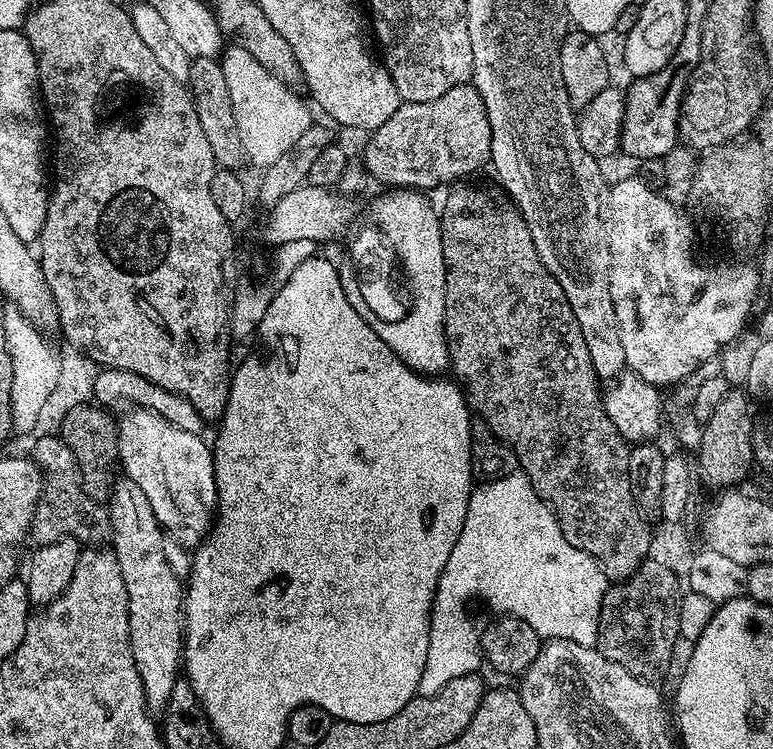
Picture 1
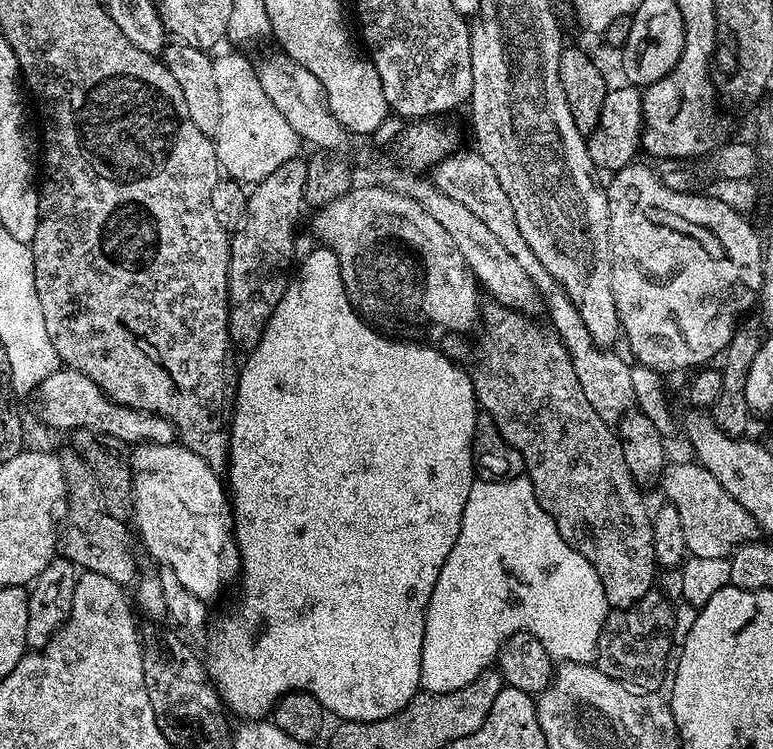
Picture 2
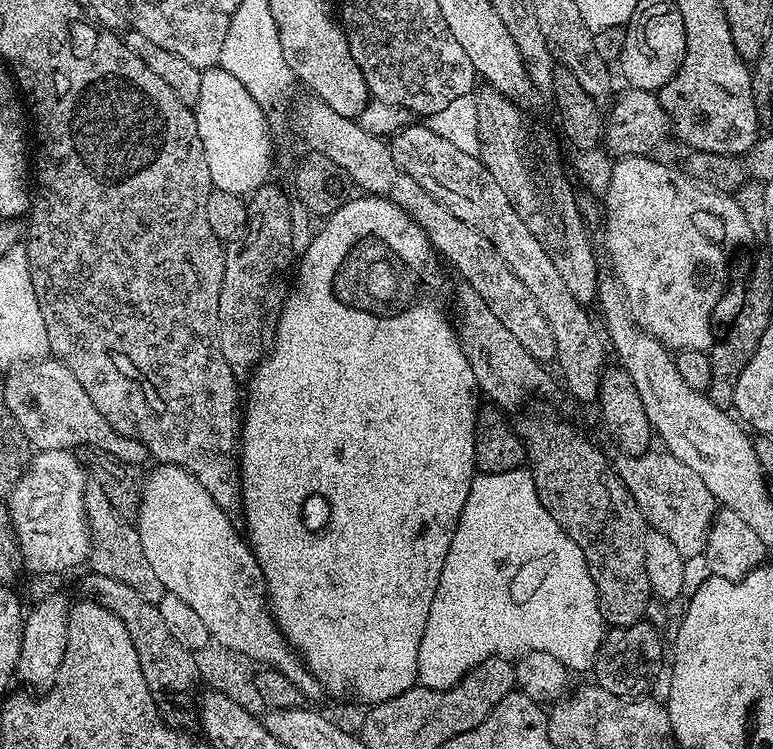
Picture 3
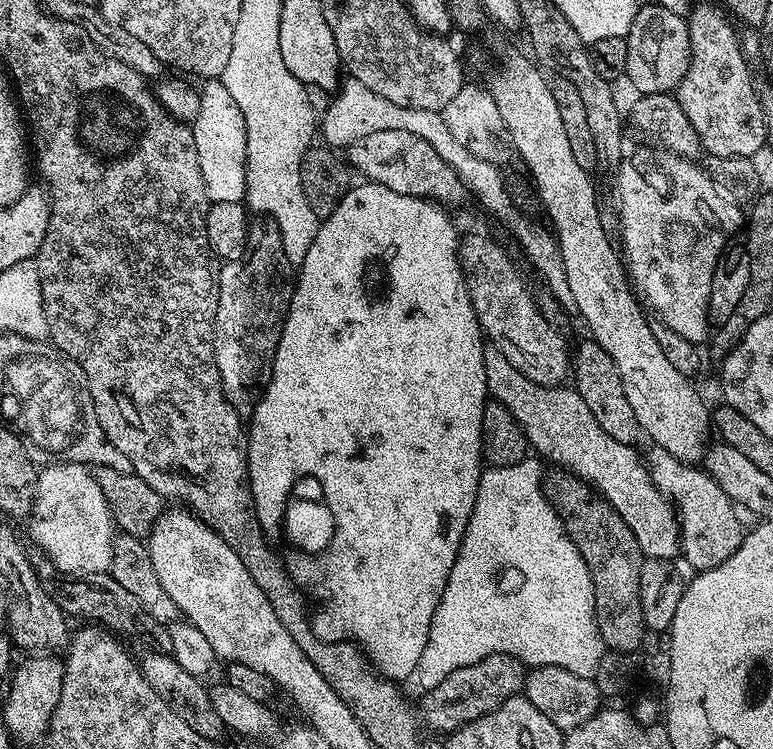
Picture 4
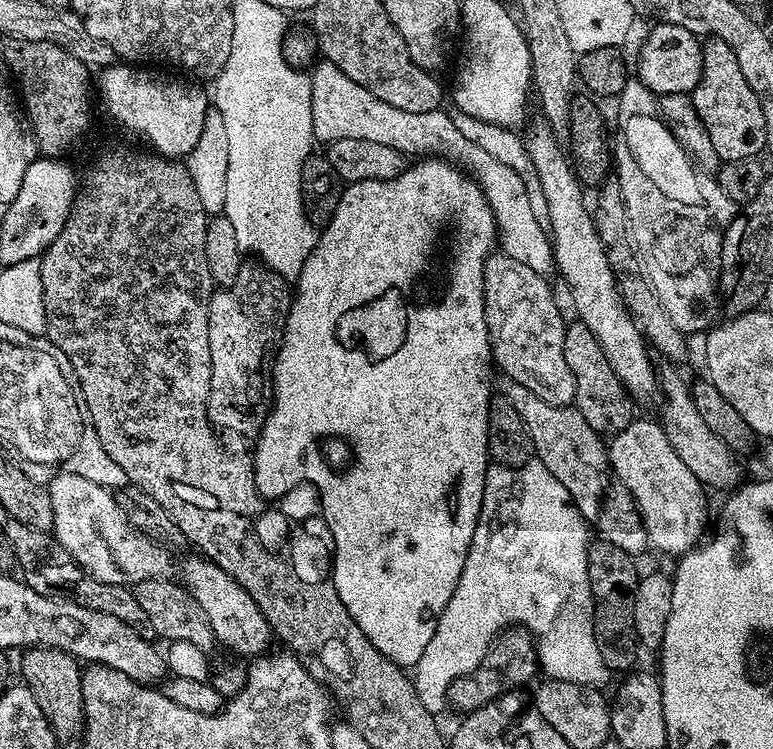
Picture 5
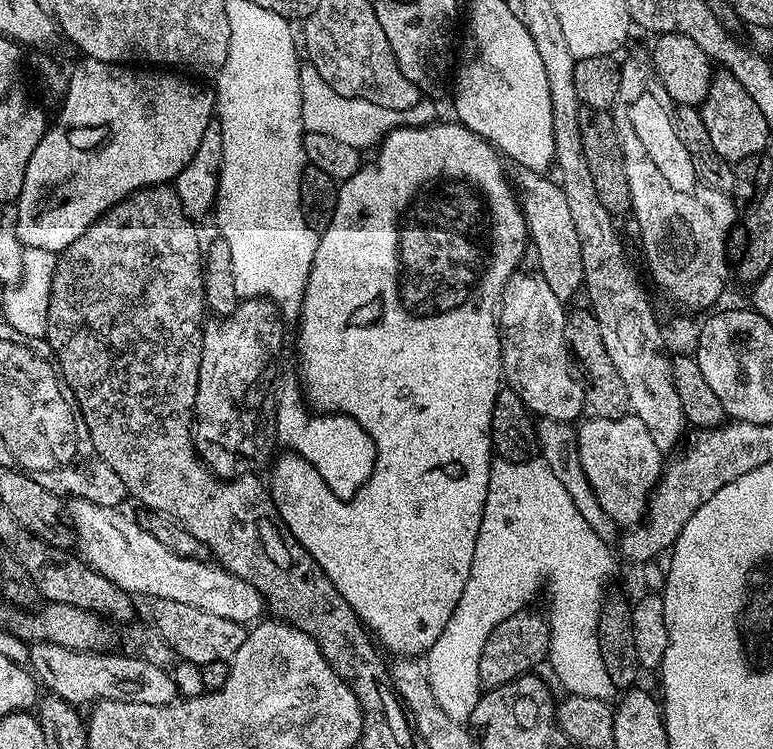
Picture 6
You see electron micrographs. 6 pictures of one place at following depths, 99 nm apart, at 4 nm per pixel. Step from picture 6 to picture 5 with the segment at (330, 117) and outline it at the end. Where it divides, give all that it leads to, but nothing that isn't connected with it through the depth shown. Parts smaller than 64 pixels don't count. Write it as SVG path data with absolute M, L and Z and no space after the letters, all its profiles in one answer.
M327 62L317 63L311 69L310 79L316 86L328 84L328 100L332 103L332 140L362 138L366 142L382 142L382 146L390 146L405 154L420 152L416 154L443 158L459 166L476 181L488 200L496 219L499 251L514 258L514 262L522 262L522 266L534 270L534 274L545 278L557 275L552 243L545 227L540 225L538 218L534 218L534 209L530 206L530 198L526 198L526 186L522 178L518 178L510 166L498 162L498 158L493 158L486 150L474 146L470 138L465 138L458 126L454 126L447 111L444 113L444 110L435 108L422 114L410 114L410 110L398 110L382 102L382 98L370 94L370 90L358 86L358 82L346 78L342 70Z

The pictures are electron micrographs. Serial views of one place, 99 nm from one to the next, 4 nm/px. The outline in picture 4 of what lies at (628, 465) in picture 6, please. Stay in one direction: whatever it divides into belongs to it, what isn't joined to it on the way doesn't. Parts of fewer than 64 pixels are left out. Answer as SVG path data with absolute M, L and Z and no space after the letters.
M653 447L651 451L646 457L646 464L651 471L655 488L674 502L679 519L682 556L689 559L691 565L698 570L726 562L726 558L730 558L730 554L738 550L746 531L745 525L740 525L741 513L737 505L732 503L722 486L718 486L718 482L714 482L714 478L703 467L684 463L683 460L674 458L674 454L670 454L665 448Z

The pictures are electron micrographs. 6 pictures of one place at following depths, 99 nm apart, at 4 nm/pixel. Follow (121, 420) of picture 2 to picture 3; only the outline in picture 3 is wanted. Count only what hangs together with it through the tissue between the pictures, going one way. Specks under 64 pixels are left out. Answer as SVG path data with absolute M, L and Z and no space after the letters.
M45 358L31 366L9 372L12 373L4 384L2 399L10 414L14 414L18 426L22 426L33 449L41 452L63 448L72 450L75 444L85 444L85 449L105 452L124 464L132 464L132 456L142 452L141 445L129 436L115 432L110 422L98 414L98 406L90 402L90 394L86 394L82 382L74 378L74 374L61 360Z

